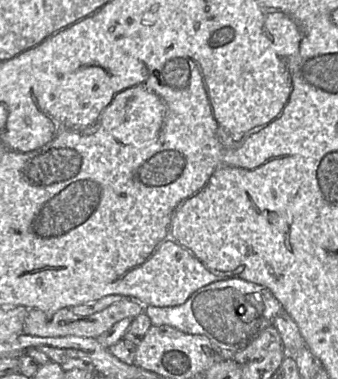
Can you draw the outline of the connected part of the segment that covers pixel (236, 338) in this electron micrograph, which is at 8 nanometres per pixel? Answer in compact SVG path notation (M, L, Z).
M241 279L217 281L194 292L188 300L175 307L144 306L145 313L152 325L167 325L187 334L202 335L218 350L221 357L232 357L245 349L264 329L273 325L275 318L282 312L282 306L266 288Z

